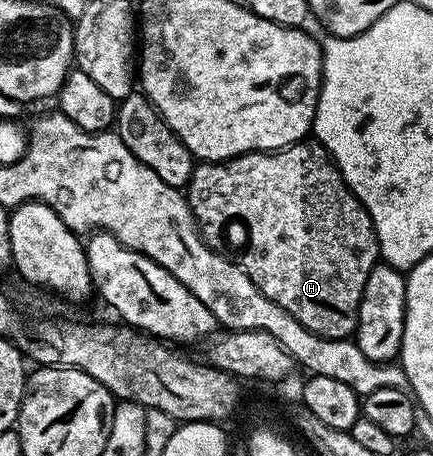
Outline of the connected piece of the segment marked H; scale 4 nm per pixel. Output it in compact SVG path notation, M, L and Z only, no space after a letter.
M306 138L300 140L298 144L291 144L288 148L278 148L276 152L245 152L241 156L236 156L230 160L218 160L216 162L201 162L196 165L191 174L187 185L187 199L194 218L197 219L197 226L201 237L210 248L217 250L222 246L225 236L221 231L228 226L229 220L238 220L239 223L245 224L249 231L249 245L245 248L245 253L239 257L239 263L245 269L247 278L255 282L255 286L271 302L278 304L291 318L295 318L307 330L319 334L323 338L332 340L348 340L356 333L357 319L359 318L359 302L363 298L363 286L367 286L367 278L371 270L377 267L379 263L379 253L377 250L377 235L373 229L373 223L369 217L369 212L359 202L359 198L349 189L347 182L341 176L337 165L333 163L332 156L323 145L317 143L316 139Z

